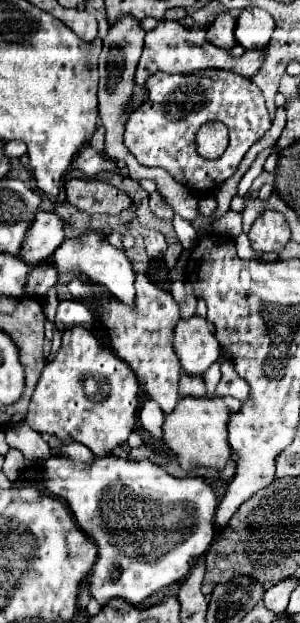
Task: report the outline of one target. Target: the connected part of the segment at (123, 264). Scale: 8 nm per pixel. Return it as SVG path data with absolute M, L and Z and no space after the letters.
M89 230L87 234L83 234L79 240L65 240L51 258L47 258L47 264L55 266L59 274L65 272L75 272L75 274L85 274L89 280L103 284L105 288L109 288L109 292L121 300L123 304L133 306L135 304L135 272L133 272L133 264L129 262L129 258L125 256L123 250L113 248L107 238L101 236L101 232Z

